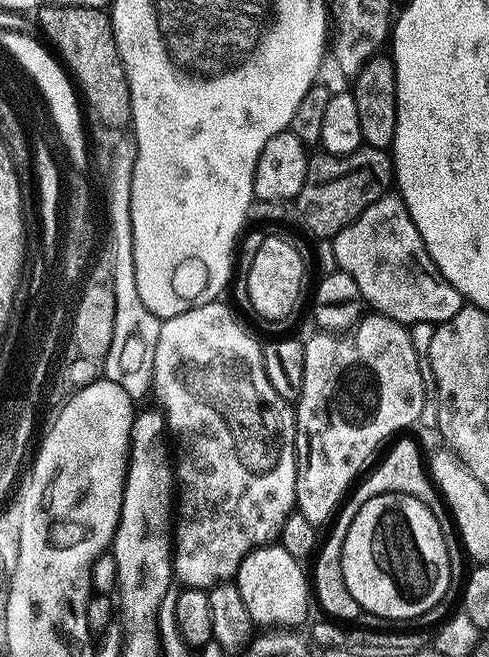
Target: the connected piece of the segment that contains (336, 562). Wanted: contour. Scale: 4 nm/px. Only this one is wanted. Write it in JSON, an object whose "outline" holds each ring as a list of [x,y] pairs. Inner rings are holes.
{"outline":[[[397,439],[379,457],[375,467],[353,487],[344,503],[340,505],[327,529],[327,531],[329,530],[328,537],[325,540],[323,537],[322,543],[317,547],[314,559],[311,561],[313,564],[312,568],[310,564],[310,592],[315,603],[316,600],[320,603],[320,608],[324,611],[321,613],[325,617],[336,622],[361,619],[362,613],[358,602],[354,602],[354,594],[350,594],[350,590],[346,590],[346,578],[342,578],[342,546],[346,542],[346,530],[350,526],[350,522],[354,522],[354,514],[358,514],[358,510],[362,510],[362,506],[366,506],[366,502],[370,502],[370,498],[378,498],[378,494],[387,492],[410,494],[414,498],[418,498],[418,502],[422,502],[422,506],[426,506],[426,510],[430,510],[430,514],[434,514],[434,519],[437,520],[438,526],[442,530],[442,539],[446,541],[446,558],[450,558],[450,586],[446,586],[446,594],[442,594],[442,598],[438,598],[438,602],[434,606],[430,606],[430,610],[426,610],[426,614],[418,614],[418,618],[410,621],[413,629],[432,630],[453,615],[454,609],[457,607],[458,597],[461,595],[462,585],[466,579],[466,567],[464,568],[466,557],[464,548],[460,544],[460,536],[456,533],[456,523],[452,520],[452,513],[448,511],[448,505],[444,503],[440,493],[436,490],[436,485],[432,483],[432,477],[426,467],[426,456],[420,453],[420,448],[414,441],[399,440]]]}

